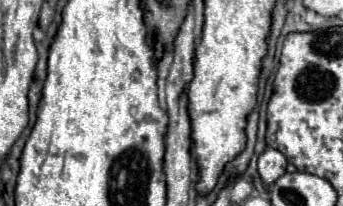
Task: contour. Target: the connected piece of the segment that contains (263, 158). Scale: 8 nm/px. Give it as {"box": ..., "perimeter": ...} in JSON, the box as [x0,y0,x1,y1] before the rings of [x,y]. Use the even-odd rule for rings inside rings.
{"box":[258,147,288,185],"perimeter":[[[268,147],[258,157],[258,173],[260,173],[262,181],[268,183],[268,185],[274,183],[278,177],[282,177],[286,173],[286,165],[288,165],[286,157],[280,151],[272,149],[272,147]]]}

